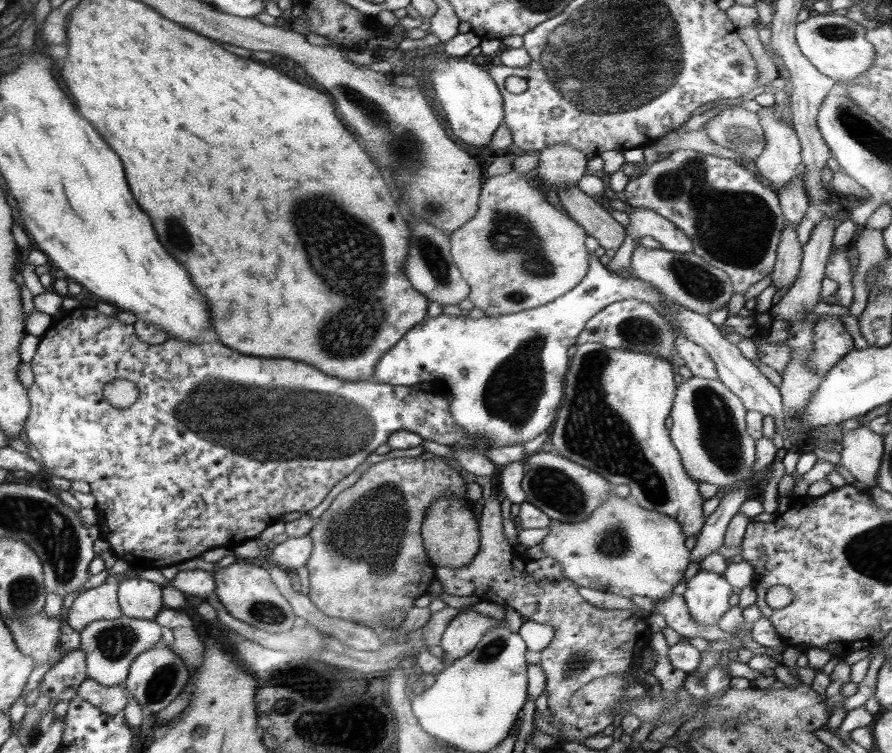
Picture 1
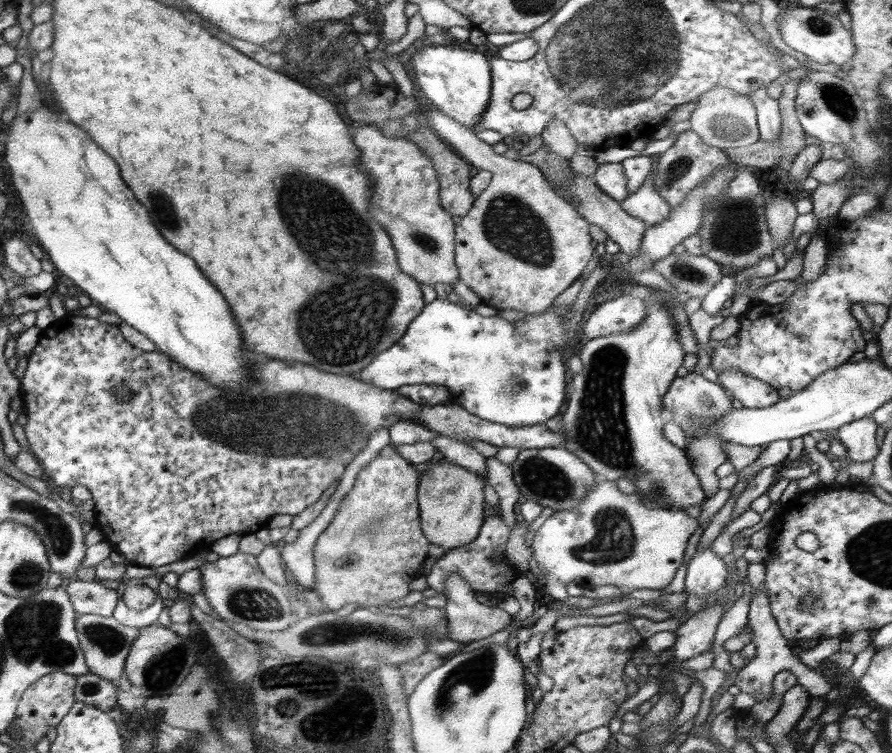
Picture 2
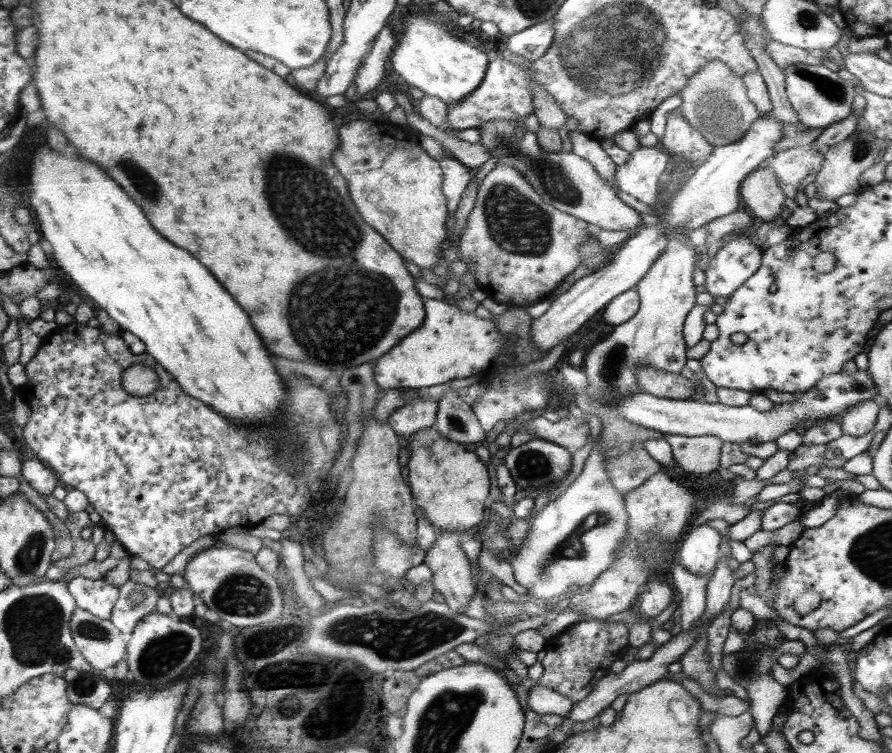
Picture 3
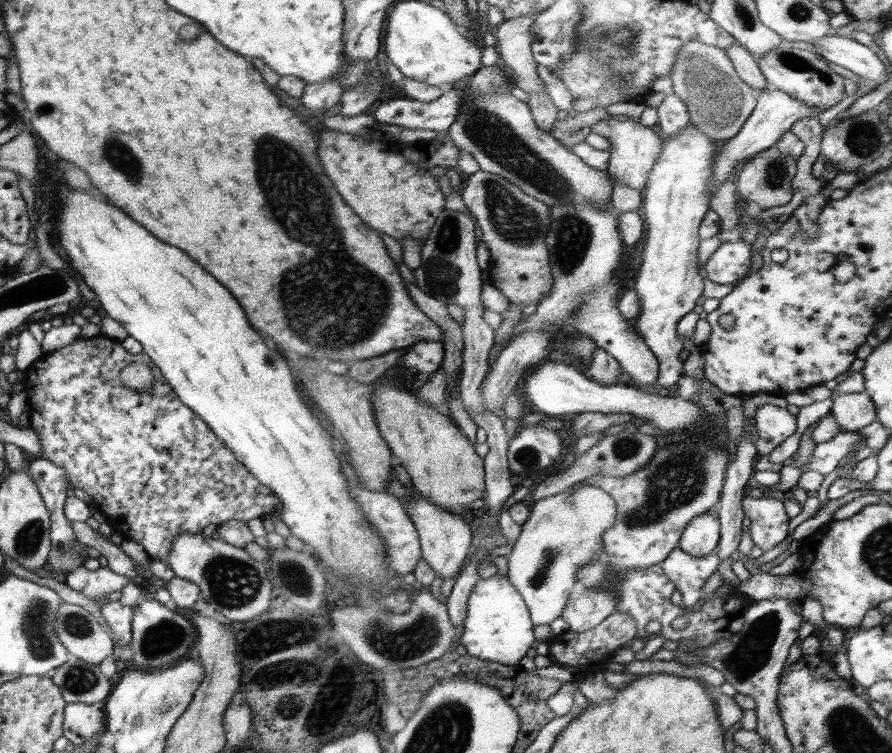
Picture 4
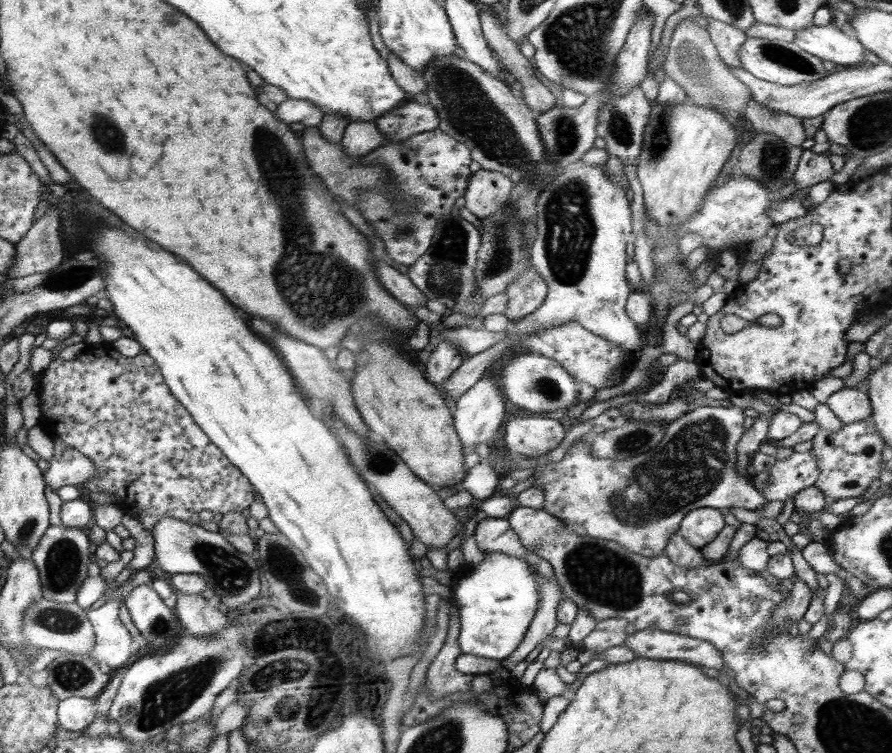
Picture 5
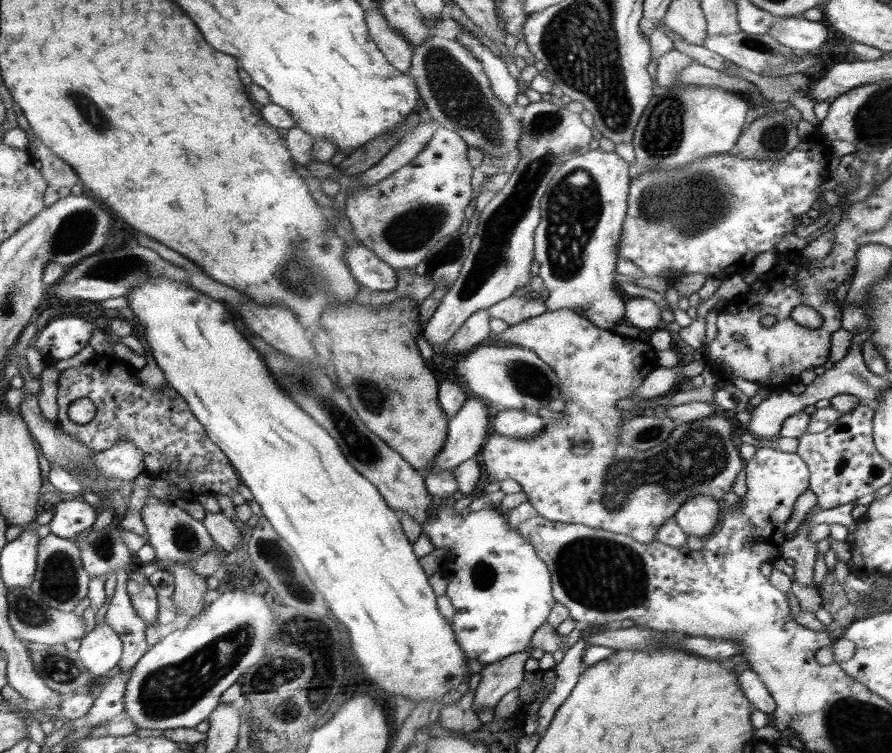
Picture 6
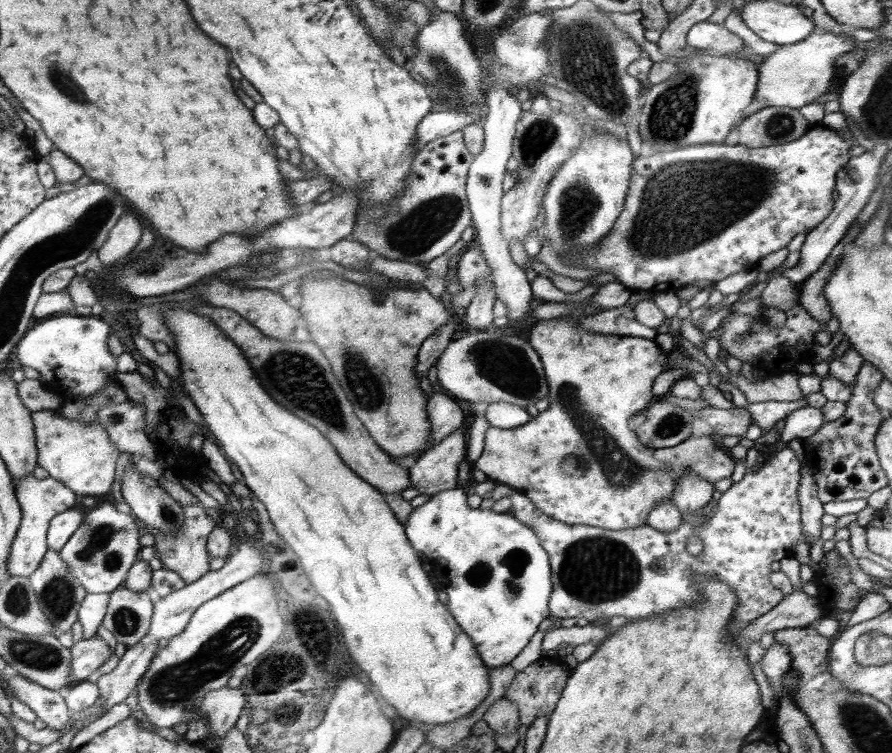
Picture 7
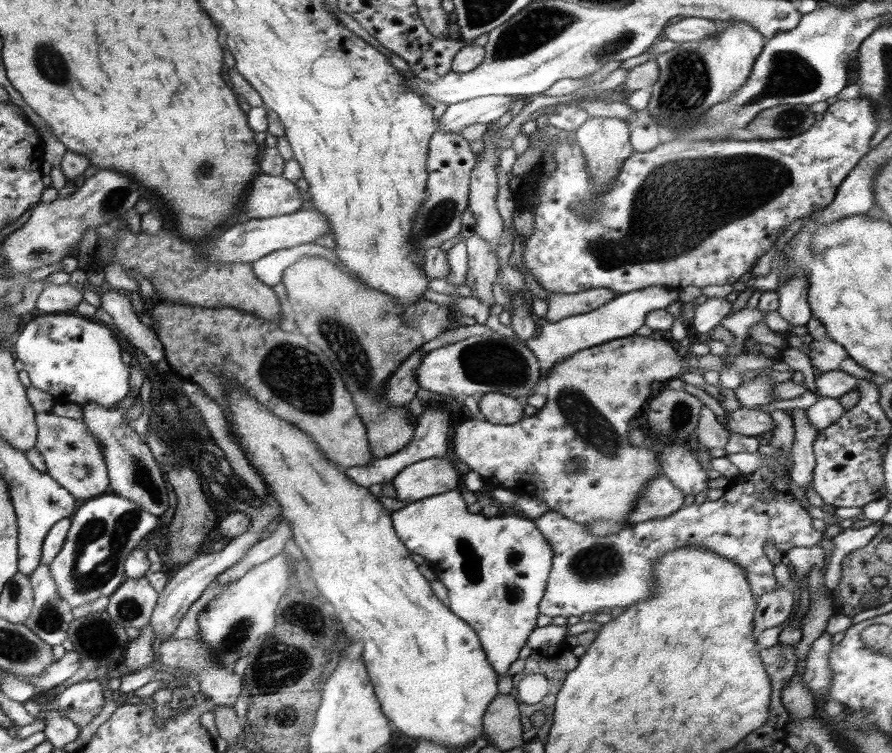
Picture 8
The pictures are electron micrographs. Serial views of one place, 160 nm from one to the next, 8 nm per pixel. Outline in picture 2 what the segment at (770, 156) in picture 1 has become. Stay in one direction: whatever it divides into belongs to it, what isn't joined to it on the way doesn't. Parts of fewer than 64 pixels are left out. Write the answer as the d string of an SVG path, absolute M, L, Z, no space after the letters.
M759 86L748 97L757 110L759 140L774 142L779 138L782 128L779 102L768 96L766 86Z

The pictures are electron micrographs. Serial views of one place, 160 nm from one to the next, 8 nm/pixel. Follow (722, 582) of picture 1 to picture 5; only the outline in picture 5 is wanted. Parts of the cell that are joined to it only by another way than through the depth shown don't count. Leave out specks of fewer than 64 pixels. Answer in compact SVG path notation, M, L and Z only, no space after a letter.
M709 506L691 510L682 518L678 533L692 546L701 550L726 527L723 513L723 510Z

